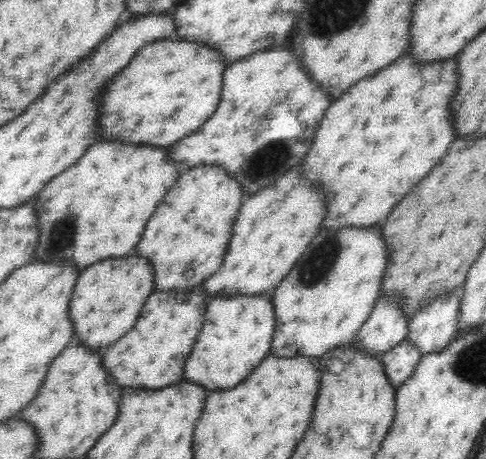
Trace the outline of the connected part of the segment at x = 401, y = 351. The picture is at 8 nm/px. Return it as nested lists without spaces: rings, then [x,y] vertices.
[[[403,340],[399,345],[393,346],[390,352],[382,355],[383,372],[391,382],[391,388],[396,390],[411,377],[420,357],[419,350],[415,350],[415,346],[409,344],[407,340]]]

